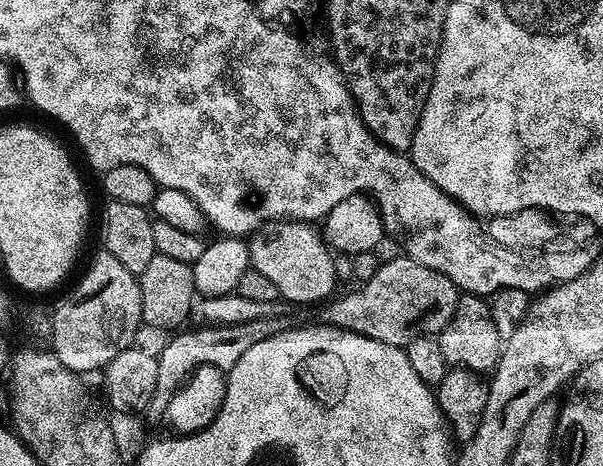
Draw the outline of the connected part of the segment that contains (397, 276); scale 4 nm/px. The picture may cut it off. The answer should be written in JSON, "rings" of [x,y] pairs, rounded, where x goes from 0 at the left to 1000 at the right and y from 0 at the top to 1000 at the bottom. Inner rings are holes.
{"rings":[[[657,545],[652,558],[638,556],[620,597],[602,603],[590,616],[597,618],[574,629],[572,635],[559,633],[532,650],[522,663],[522,693],[539,704],[566,704],[575,712],[600,717],[607,725],[620,725],[620,734],[640,734],[640,742],[668,749],[675,749],[677,738],[703,721],[728,723],[731,708],[753,682],[753,665],[766,633],[756,609],[740,597],[740,588],[726,588],[726,579],[713,579],[713,571],[700,571],[700,562],[668,545]]]}

